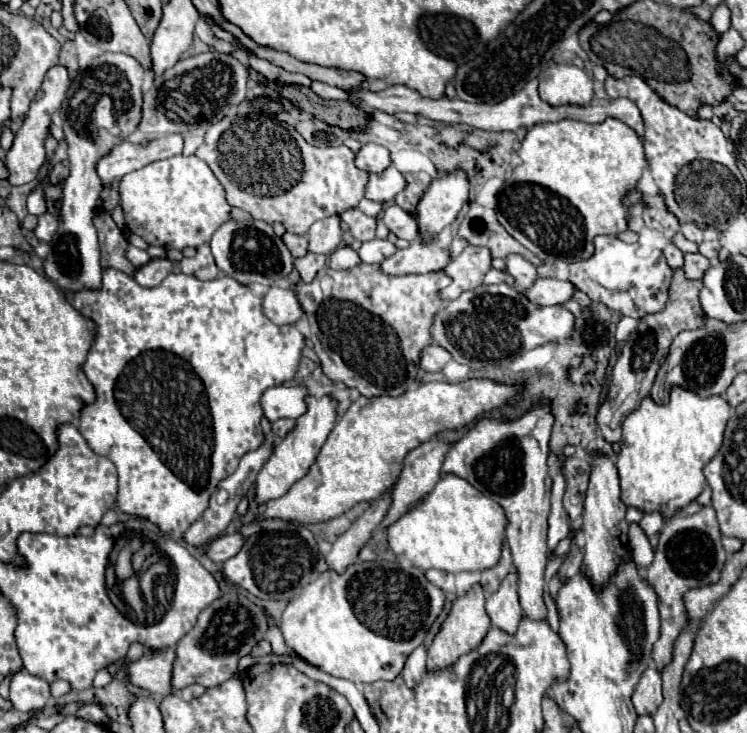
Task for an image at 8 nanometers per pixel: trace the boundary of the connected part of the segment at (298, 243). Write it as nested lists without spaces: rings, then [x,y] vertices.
[[[286,232],[286,234],[282,236],[282,240],[284,240],[284,244],[288,246],[288,250],[292,252],[294,258],[306,256],[306,252],[308,252],[308,238],[306,238],[306,236],[296,236],[296,234]]]

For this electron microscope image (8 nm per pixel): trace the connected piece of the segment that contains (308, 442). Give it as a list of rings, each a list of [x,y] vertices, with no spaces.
[[[308,396],[306,404],[308,404],[308,412],[302,414],[296,420],[296,428],[274,446],[272,456],[262,466],[262,470],[260,470],[258,478],[256,478],[256,502],[258,502],[258,506],[266,504],[268,500],[284,496],[294,482],[298,482],[300,478],[306,476],[308,468],[314,464],[322,444],[326,442],[330,430],[336,424],[336,402],[330,396],[324,396],[320,400]]]

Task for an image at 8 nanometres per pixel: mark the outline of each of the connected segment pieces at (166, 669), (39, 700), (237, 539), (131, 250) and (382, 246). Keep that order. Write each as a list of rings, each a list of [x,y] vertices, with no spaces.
[[[164,648],[148,654],[148,658],[128,664],[128,682],[156,696],[172,694],[174,658],[176,658],[176,650]]]
[[[20,670],[10,680],[10,702],[20,712],[38,712],[50,700],[50,684]]]
[[[230,534],[230,536],[220,536],[214,542],[208,544],[208,556],[214,562],[226,562],[228,558],[236,556],[240,552],[240,548],[244,546],[246,536],[242,534]]]
[[[128,246],[126,256],[128,256],[128,260],[130,260],[130,262],[132,262],[136,268],[144,266],[144,264],[150,260],[148,252],[144,252],[144,250],[140,250],[140,248],[134,248],[134,246]]]
[[[370,240],[364,242],[362,248],[358,250],[358,256],[362,258],[362,262],[366,264],[374,264],[374,262],[384,262],[386,258],[390,258],[396,252],[396,246],[388,240]]]

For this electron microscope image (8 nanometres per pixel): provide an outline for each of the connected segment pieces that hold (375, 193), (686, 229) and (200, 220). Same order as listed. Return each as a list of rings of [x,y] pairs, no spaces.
[[[390,166],[382,174],[370,174],[366,186],[366,198],[376,202],[390,202],[404,188],[406,188],[404,176],[394,166]]]
[[[684,224],[680,228],[680,232],[684,234],[684,238],[688,238],[688,240],[692,240],[696,244],[702,244],[704,242],[704,232],[696,224]]]
[[[172,156],[126,174],[120,180],[120,202],[128,230],[162,248],[198,248],[210,242],[220,224],[230,220],[230,206],[222,184],[208,164],[196,156]]]

